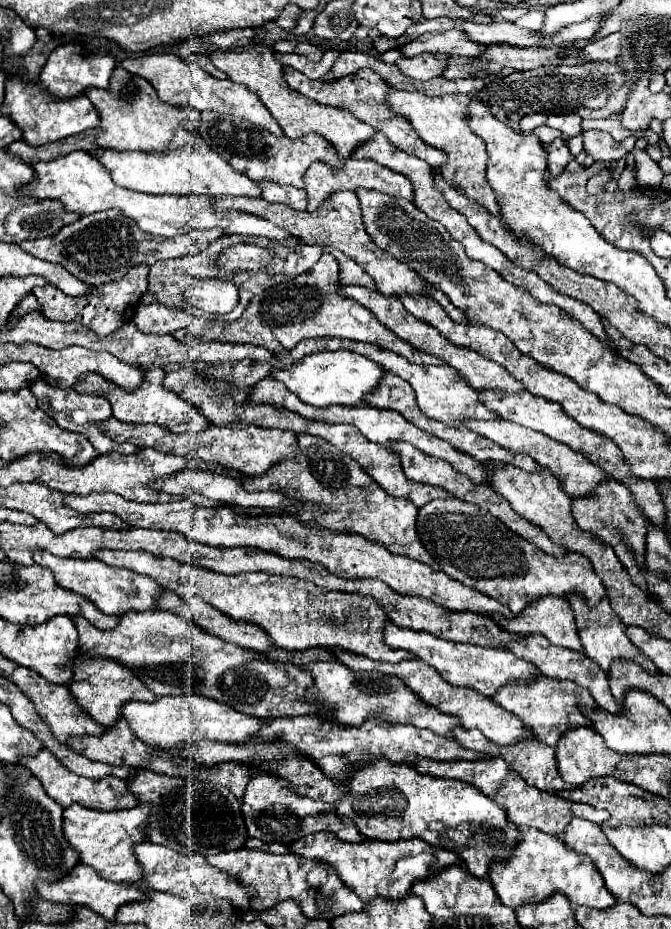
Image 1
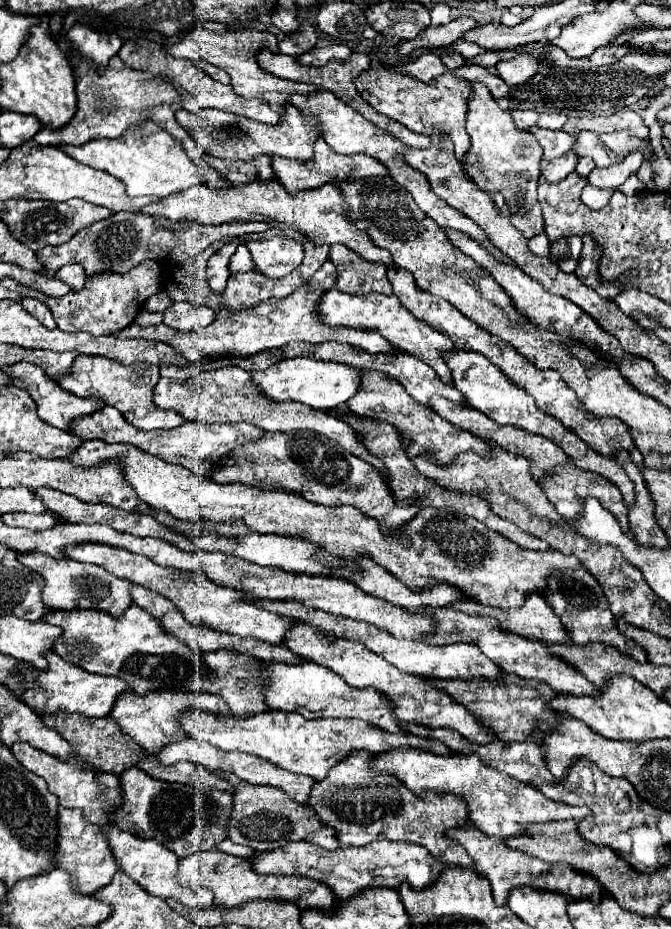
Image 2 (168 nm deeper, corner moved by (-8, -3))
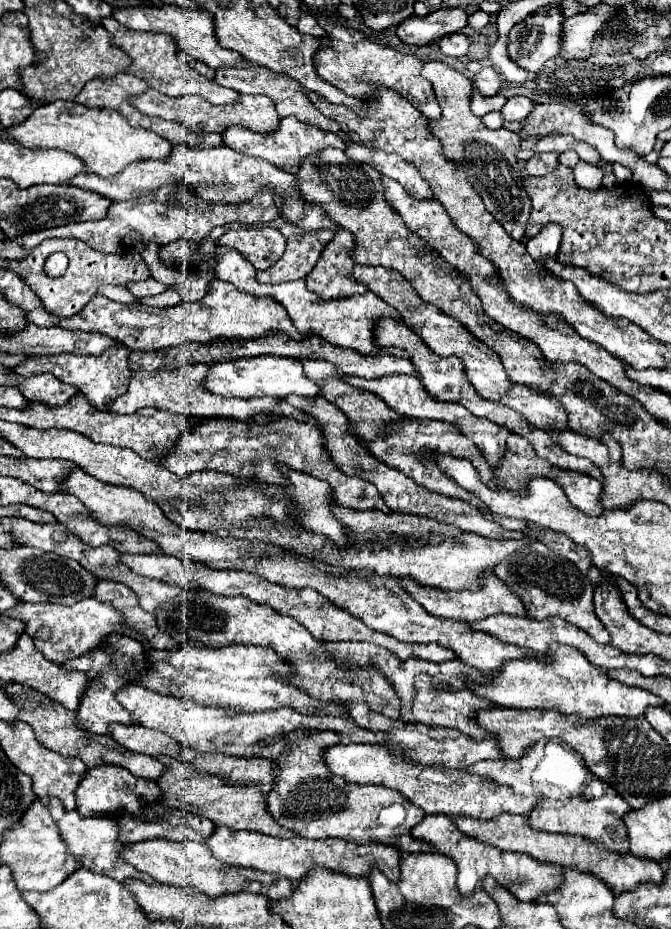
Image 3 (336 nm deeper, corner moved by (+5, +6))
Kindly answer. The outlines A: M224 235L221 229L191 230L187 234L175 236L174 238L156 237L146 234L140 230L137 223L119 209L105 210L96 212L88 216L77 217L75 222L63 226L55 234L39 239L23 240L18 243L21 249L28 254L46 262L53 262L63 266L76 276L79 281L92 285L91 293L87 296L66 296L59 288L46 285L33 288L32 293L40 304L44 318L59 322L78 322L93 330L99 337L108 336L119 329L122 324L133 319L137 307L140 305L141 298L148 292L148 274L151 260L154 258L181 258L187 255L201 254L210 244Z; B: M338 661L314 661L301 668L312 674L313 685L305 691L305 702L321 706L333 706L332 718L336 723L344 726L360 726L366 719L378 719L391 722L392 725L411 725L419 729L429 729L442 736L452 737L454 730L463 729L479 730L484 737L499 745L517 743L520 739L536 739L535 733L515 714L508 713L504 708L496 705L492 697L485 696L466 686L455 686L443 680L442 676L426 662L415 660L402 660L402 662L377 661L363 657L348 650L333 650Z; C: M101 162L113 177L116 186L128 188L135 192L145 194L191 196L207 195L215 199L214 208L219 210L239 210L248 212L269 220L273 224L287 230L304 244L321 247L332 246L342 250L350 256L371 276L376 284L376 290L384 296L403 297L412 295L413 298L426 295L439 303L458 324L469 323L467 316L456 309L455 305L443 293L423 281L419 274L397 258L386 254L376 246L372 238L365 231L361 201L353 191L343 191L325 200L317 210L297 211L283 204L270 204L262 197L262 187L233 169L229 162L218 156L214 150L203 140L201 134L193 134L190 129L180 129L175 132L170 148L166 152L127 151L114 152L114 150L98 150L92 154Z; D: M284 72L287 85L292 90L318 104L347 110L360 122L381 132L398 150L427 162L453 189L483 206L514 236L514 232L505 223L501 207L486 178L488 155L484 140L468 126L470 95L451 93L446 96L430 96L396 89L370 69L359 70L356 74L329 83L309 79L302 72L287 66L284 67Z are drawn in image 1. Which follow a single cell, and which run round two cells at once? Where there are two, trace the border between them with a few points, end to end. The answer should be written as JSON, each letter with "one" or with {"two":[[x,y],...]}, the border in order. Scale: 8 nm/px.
{"A":{"two":[[149,264],[134,265],[120,278],[92,287]]},"B":{"two":[[338,661],[358,671],[377,670],[398,677],[426,704],[456,716],[461,725]]},"C":{"two":[[261,197],[227,195],[215,199]]},"D":{"two":[[392,87],[386,103],[400,113],[426,143],[447,155],[445,165],[437,172]]}}

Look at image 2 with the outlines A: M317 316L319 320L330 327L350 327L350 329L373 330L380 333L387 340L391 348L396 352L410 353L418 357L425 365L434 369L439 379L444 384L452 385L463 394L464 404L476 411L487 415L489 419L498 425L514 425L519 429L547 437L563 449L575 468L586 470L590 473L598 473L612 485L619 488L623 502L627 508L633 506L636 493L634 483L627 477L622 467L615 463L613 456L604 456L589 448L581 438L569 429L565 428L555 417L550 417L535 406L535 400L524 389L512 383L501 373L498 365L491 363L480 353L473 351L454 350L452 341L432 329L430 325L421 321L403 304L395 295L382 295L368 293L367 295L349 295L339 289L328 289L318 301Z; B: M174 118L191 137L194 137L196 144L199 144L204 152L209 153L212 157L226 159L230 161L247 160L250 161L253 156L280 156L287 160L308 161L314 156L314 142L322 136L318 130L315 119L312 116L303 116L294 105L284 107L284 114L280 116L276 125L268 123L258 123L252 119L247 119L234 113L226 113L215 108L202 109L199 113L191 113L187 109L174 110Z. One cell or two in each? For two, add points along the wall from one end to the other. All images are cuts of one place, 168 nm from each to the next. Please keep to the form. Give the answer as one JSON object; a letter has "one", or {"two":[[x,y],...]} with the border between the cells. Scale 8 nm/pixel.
{"A":{"two":[[453,350],[450,349],[442,354],[450,369],[452,383]]},"B":"one"}

